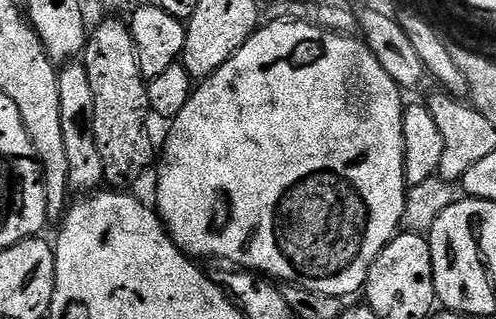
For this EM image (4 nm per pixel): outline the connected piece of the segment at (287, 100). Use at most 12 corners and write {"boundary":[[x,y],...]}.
{"boundary":[[283,21],[193,89],[155,209],[347,299],[401,229],[399,84]]}

